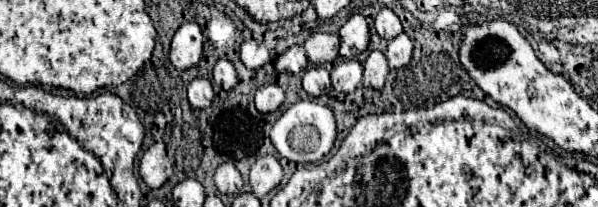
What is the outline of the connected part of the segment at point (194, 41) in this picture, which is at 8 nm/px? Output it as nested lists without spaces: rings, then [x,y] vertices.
[[[196,21],[180,25],[180,29],[172,37],[170,61],[176,69],[184,71],[194,67],[202,57],[202,29]]]

